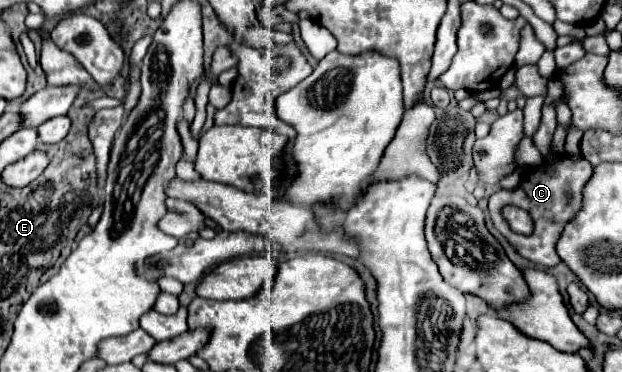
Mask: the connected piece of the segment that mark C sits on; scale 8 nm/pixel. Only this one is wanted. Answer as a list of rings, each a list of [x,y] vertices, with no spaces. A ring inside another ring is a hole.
[[[544,105],[542,107],[542,123],[540,123],[540,129],[532,137],[534,145],[542,153],[542,163],[536,165],[536,167],[532,167],[532,171],[526,169],[522,181],[518,183],[518,187],[508,189],[508,191],[506,189],[500,189],[498,193],[494,193],[488,199],[488,211],[490,211],[490,219],[492,219],[494,227],[508,239],[508,243],[522,257],[526,257],[528,261],[532,261],[536,265],[542,265],[546,269],[550,269],[550,267],[554,267],[554,265],[560,263],[560,259],[556,255],[556,241],[558,241],[558,237],[560,237],[566,221],[570,217],[574,217],[574,213],[580,209],[582,187],[586,185],[586,181],[592,175],[592,165],[584,157],[574,159],[574,157],[568,157],[568,155],[560,157],[560,155],[552,153],[550,141],[552,141],[554,129],[556,129],[556,113],[554,113],[554,107]],[[510,203],[526,209],[530,213],[530,217],[534,219],[534,233],[530,237],[514,235],[512,231],[506,229],[506,221],[500,215],[500,207],[502,205],[510,205]]]

